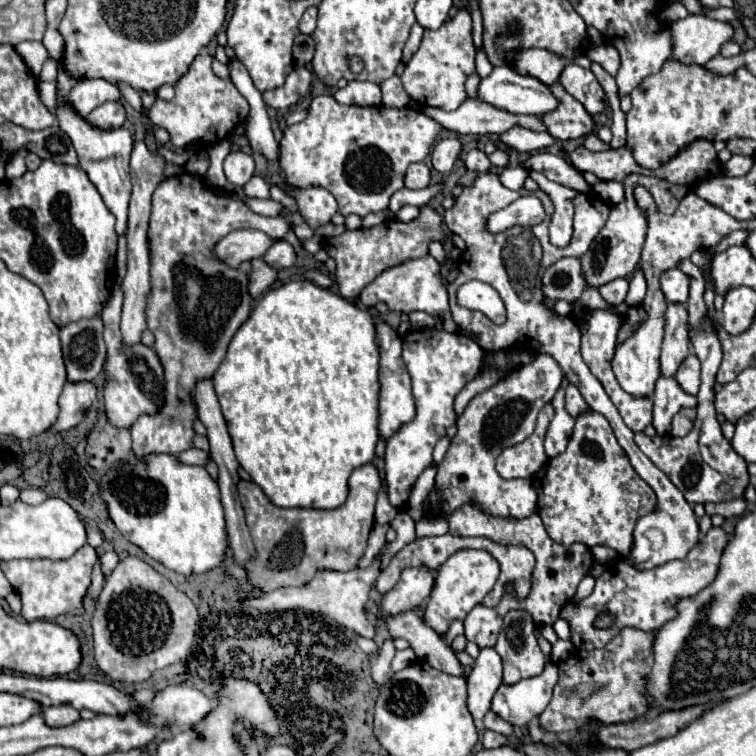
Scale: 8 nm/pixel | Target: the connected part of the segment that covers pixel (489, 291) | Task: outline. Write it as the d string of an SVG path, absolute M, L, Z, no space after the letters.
M471 280L471 282L463 284L459 288L457 300L461 306L467 306L469 310L483 312L495 324L505 322L505 304L503 304L501 296L495 292L495 288L491 288L485 282Z

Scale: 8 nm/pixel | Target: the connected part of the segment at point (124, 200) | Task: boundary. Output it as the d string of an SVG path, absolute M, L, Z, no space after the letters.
M59 60L57 62L57 110L55 110L55 116L59 120L59 128L71 138L71 142L77 150L77 156L79 156L79 166L87 172L89 180L99 190L107 208L115 214L117 234L123 234L127 230L127 204L129 204L129 196L131 196L129 154L131 154L131 148L133 148L133 138L131 138L131 132L123 126L103 130L103 128L93 126L83 116L79 116L73 110L73 106L67 102L67 96L69 96L69 92L75 84L77 84L77 78L67 74L65 68L63 68L63 62Z

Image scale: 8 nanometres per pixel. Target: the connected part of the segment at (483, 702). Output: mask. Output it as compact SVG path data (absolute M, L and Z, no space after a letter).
M483 648L475 660L475 668L467 676L467 708L475 718L479 734L483 734L483 716L491 708L493 694L503 682L503 660L495 648Z

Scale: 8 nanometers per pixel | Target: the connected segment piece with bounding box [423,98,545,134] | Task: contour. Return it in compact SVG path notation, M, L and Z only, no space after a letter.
M467 98L453 112L431 106L427 106L423 112L437 120L443 128L455 130L459 134L503 134L515 124L537 132L545 130L539 116L515 116L499 108L491 108L491 104L483 104L477 98Z

